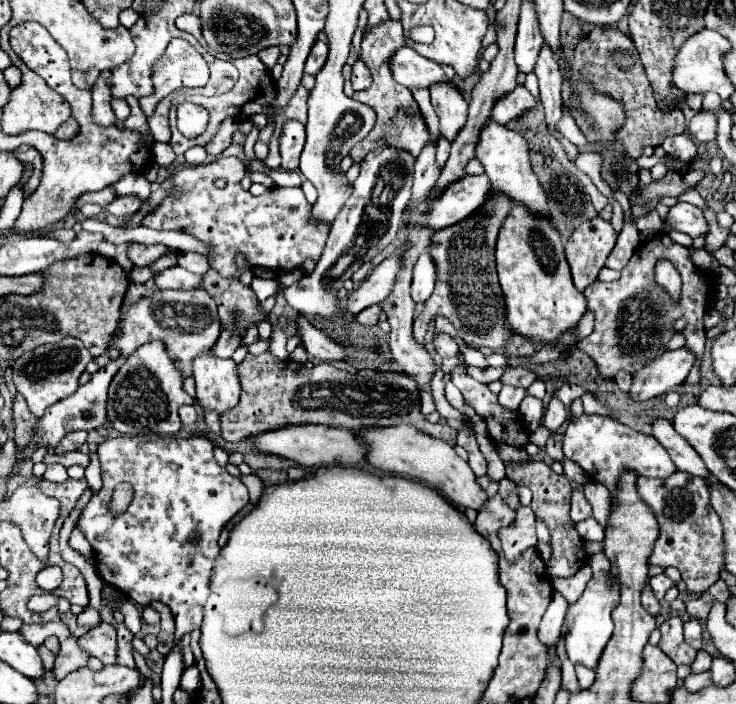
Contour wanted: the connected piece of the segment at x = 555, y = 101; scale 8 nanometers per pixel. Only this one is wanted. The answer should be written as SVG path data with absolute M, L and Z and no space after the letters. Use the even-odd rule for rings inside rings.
M544 42L540 52L538 52L538 64L534 68L534 74L538 76L538 84L540 84L540 100L544 104L544 112L546 112L546 124L550 128L550 134L562 144L562 148L566 150L568 158L574 162L576 156L580 154L578 148L568 142L558 130L556 124L560 122L562 114L564 114L564 106L562 106L562 98L560 98L560 88L562 88L562 76L558 70L558 62L554 58L552 48Z

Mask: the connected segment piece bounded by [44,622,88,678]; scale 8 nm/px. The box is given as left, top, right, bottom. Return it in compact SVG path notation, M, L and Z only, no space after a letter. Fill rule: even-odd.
M50 622L44 628L48 628L48 630L66 630L66 634L60 636L60 652L56 654L56 662L54 662L54 668L52 668L54 678L64 678L66 674L86 666L88 654L84 650L80 650L80 646L76 644L76 638L68 632L68 628L62 622Z

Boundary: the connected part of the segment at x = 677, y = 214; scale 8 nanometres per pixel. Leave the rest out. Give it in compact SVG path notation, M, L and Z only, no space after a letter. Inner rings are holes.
M678 202L674 206L670 206L670 212L664 220L670 228L680 230L692 238L706 234L708 232L708 224L704 220L704 214L700 208L688 204L688 202Z

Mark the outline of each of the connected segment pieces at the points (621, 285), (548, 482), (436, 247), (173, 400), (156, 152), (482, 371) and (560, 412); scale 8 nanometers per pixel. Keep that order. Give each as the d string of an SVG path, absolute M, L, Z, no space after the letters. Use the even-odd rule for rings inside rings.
M666 232L656 234L652 240L644 242L626 268L622 270L620 280L616 282L600 282L596 280L584 292L588 300L588 312L594 314L594 332L576 344L578 350L586 352L604 378L614 378L620 370L632 374L642 370L646 364L662 356L668 350L668 342L672 336L682 334L686 338L686 346L694 352L694 368L682 386L696 386L700 382L700 362L704 356L706 328L704 314L710 306L710 282L708 276L690 260L688 248L676 244ZM658 260L670 260L682 274L682 296L680 300L670 300L658 284L654 284L654 264ZM678 318L686 320L686 328L682 332L674 330L674 322Z
M526 462L526 464L508 464L506 466L506 476L510 480L514 480L516 484L524 484L532 490L532 510L536 514L536 518L540 518L548 530L550 530L550 536L552 536L552 558L546 562L546 572L554 578L554 576L560 576L560 578L568 578L568 576L574 576L584 564L586 564L586 554L582 550L584 546L584 540L576 534L576 530L572 528L572 520L570 520L570 494L572 494L572 488L570 488L570 482L564 474L554 474L550 470L548 464L544 462Z
M490 190L490 200L482 206L482 212L468 216L462 224L454 224L450 228L442 228L434 232L434 240L430 242L430 256L434 256L434 266L438 268L436 288L426 300L424 310L418 318L414 318L414 338L422 338L426 328L438 316L448 318L464 344L472 348L502 348L512 332L506 328L506 304L502 300L502 288L496 276L494 264L494 246L498 230L514 204L502 196L498 190Z
M152 340L146 346L142 344L142 348L138 348L138 352L132 352L128 356L126 364L116 372L116 376L110 384L110 390L108 390L108 420L110 420L112 428L118 430L120 434L146 434L146 432L168 434L168 436L178 434L178 430L182 428L178 408L184 406L184 404L194 404L194 398L184 392L182 384L184 384L182 374L178 372L178 368L174 368L174 362L166 356L164 344L156 342L156 340Z
M156 142L152 146L152 160L160 166L170 166L174 162L174 150L170 144L162 144L162 142Z
M498 366L498 368L472 368L470 376L482 384L490 384L494 380L500 380L502 378L502 372L506 368L504 366Z
M548 406L544 412L542 426L546 426L548 430L558 430L568 418L570 418L570 410L566 406Z

